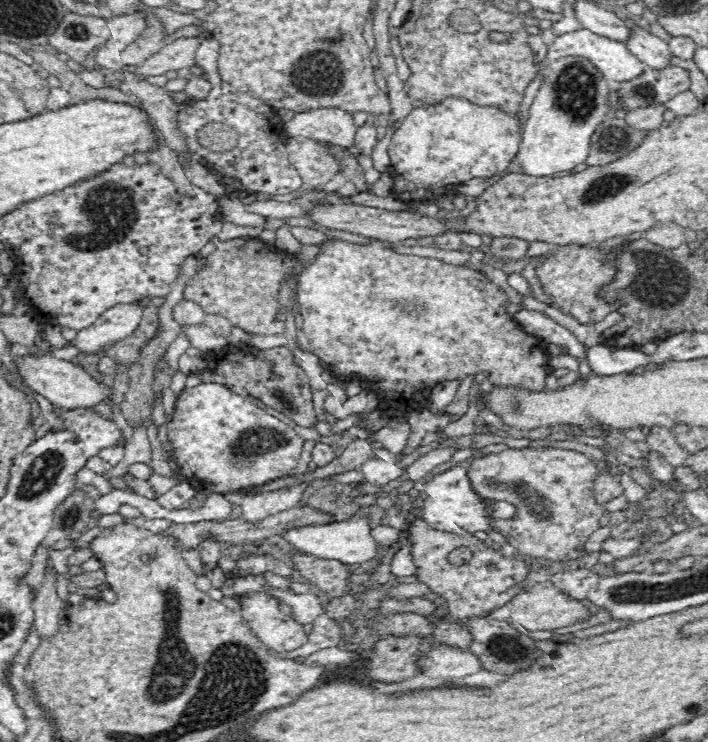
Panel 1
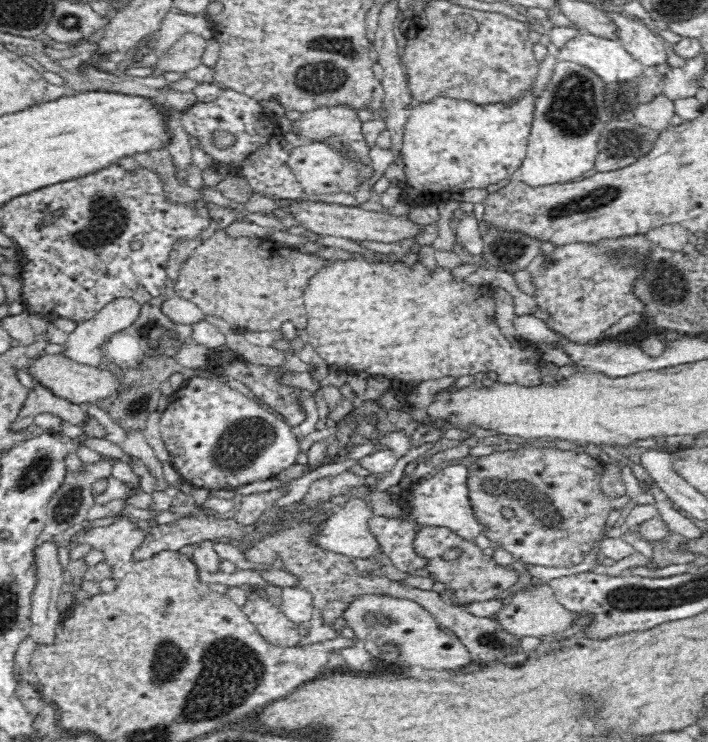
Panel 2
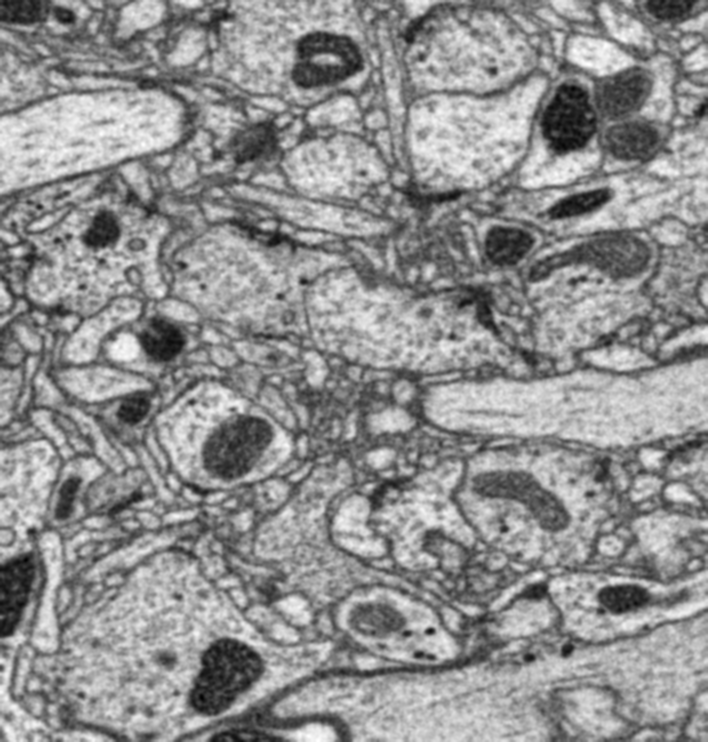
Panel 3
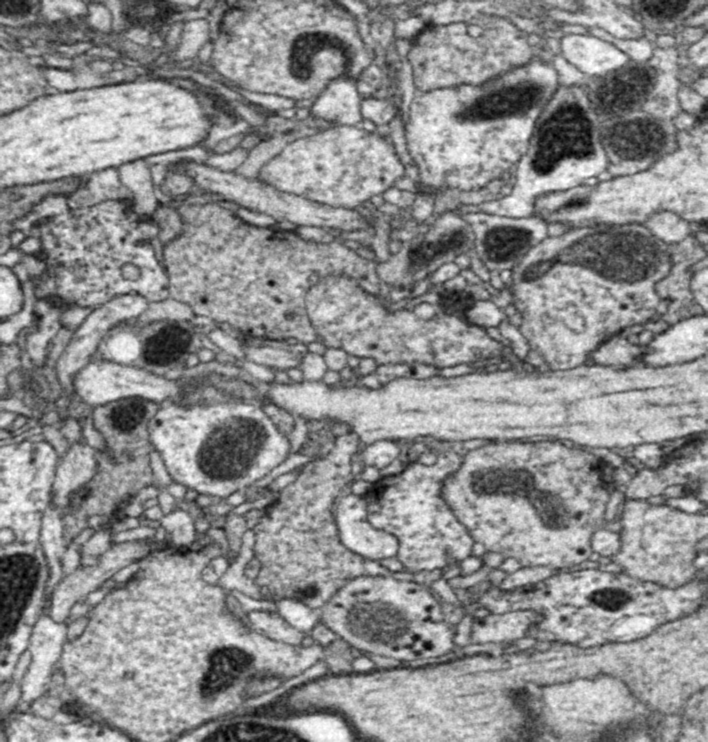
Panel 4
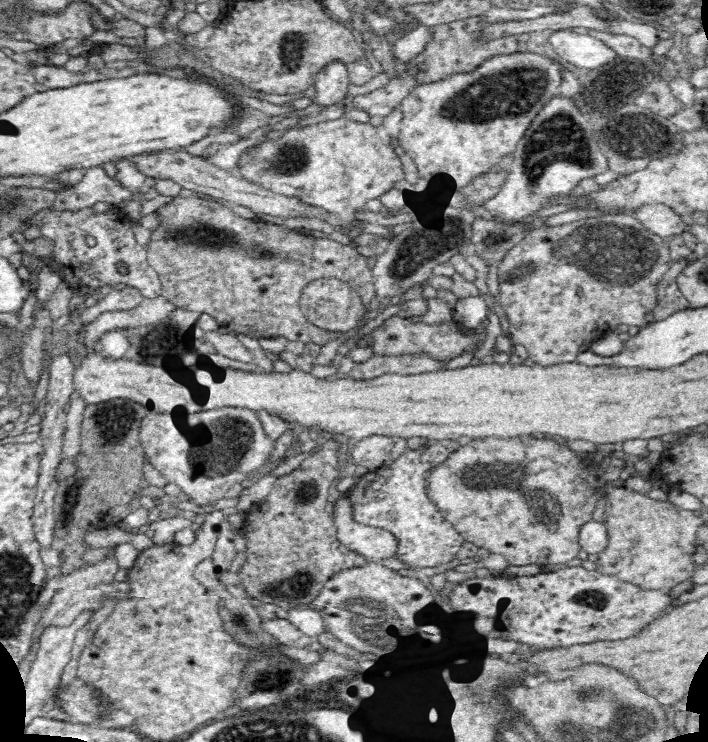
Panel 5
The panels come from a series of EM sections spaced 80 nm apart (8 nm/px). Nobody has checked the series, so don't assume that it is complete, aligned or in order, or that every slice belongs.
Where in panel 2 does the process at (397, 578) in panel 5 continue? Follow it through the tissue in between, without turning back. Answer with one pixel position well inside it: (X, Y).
(396, 621)

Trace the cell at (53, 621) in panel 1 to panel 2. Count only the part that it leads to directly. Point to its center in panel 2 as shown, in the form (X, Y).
(45, 607)

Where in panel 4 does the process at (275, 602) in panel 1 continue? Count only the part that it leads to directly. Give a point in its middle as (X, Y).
(271, 625)

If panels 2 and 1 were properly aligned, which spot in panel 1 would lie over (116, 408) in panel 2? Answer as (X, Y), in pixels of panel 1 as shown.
(120, 413)

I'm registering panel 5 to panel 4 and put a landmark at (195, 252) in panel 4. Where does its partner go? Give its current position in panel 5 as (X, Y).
(187, 250)

